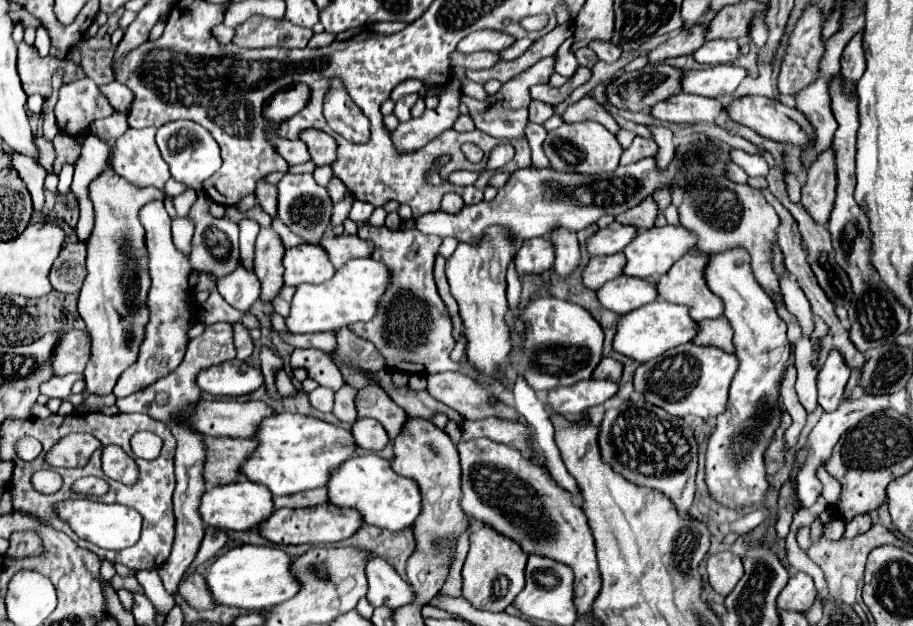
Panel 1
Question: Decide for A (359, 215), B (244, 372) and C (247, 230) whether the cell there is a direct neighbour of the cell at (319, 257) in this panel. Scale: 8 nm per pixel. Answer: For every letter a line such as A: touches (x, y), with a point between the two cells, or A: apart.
A: apart
B: apart
C: apart

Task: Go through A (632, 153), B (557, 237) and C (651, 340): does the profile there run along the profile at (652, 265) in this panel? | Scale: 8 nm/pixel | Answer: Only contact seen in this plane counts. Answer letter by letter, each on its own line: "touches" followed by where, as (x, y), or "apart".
A: apart
B: apart
C: apart

